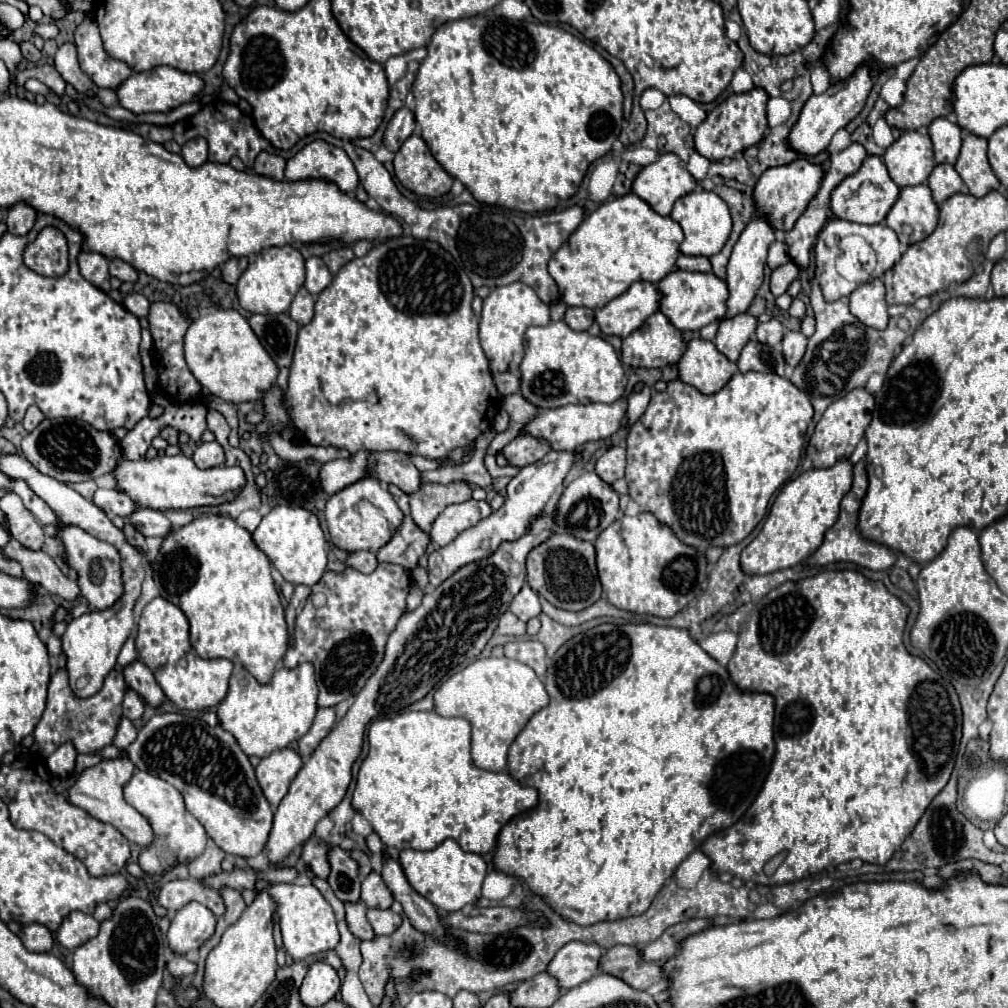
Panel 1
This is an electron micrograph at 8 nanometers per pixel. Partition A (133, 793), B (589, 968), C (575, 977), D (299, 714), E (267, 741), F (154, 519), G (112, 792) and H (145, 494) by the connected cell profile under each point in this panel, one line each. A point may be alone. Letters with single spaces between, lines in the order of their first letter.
A
B C
D E
F
G
H

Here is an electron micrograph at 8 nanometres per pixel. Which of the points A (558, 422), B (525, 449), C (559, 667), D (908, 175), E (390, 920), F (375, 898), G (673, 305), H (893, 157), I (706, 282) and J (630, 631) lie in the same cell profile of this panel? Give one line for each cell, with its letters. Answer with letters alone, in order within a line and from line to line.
A
B
C J
D H
E
F
G I

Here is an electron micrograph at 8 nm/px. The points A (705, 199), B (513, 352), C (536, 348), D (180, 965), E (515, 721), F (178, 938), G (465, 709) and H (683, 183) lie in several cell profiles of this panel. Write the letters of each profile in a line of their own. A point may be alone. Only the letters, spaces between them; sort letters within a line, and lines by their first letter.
A
B
C
D
E G
F
H

